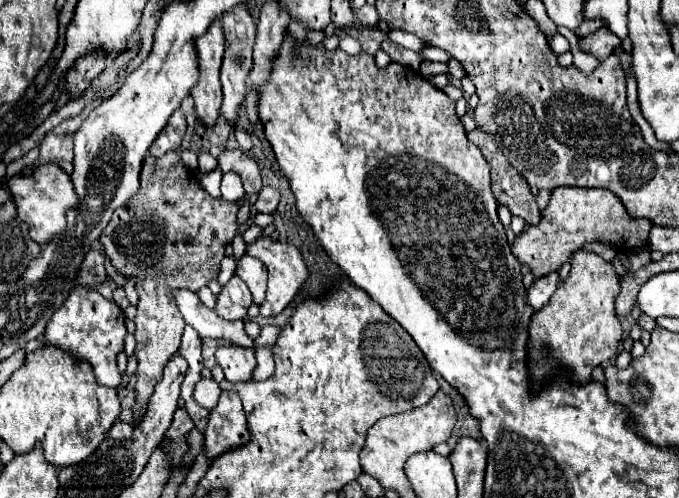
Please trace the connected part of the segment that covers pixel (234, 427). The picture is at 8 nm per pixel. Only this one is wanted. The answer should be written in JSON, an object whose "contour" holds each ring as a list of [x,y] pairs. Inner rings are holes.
{"contour":[[[222,392],[220,402],[210,410],[208,426],[204,432],[204,454],[212,462],[224,452],[244,446],[248,438],[248,420],[236,392]]]}

